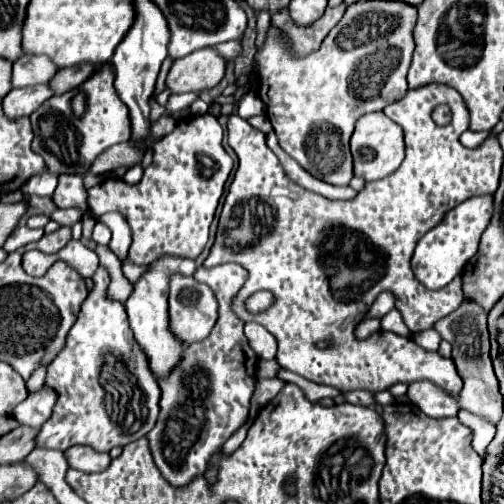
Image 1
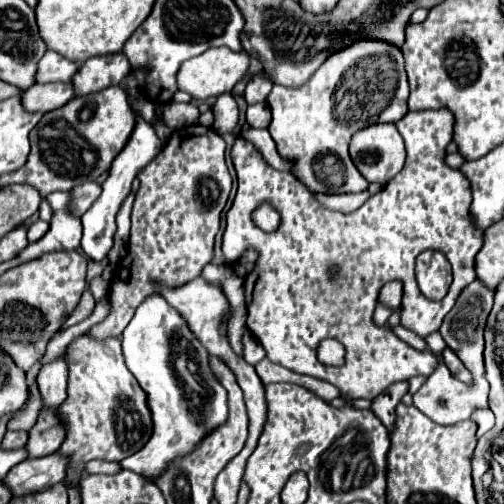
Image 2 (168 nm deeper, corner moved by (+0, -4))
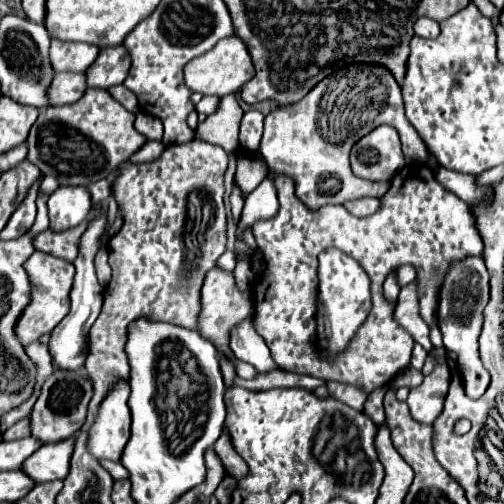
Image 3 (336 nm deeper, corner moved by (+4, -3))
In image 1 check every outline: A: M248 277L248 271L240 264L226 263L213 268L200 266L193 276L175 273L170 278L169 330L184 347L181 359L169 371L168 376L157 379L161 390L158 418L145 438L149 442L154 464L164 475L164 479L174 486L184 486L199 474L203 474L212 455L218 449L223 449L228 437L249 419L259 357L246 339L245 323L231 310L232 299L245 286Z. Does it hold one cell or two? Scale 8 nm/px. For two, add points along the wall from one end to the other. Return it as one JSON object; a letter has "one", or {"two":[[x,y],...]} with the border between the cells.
{"A":{"two":[[192,276],[211,289],[217,302],[217,317],[203,339],[184,346]]}}

